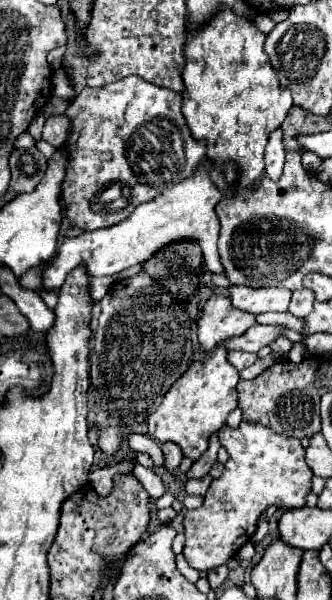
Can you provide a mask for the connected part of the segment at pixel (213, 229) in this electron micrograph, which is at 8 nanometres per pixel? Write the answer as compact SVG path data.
M202 163L202 167L192 175L192 179L188 177L188 181L182 181L180 185L166 189L152 201L138 205L134 209L134 213L130 217L126 217L124 221L120 221L112 227L82 233L78 237L66 237L62 241L62 247L58 249L56 257L50 261L50 265L44 265L44 269L40 273L42 287L46 291L60 289L66 275L72 269L76 269L78 265L84 265L86 273L92 277L116 275L132 265L144 263L158 249L162 249L164 245L168 245L172 241L180 241L180 239L200 241L208 269L216 275L226 277L226 271L216 253L216 239L218 239L220 225L218 225L218 217L214 213L214 207L220 201L220 197L222 197L220 189L216 189L216 185L212 185L212 181L208 181L208 173L204 173L204 163Z

